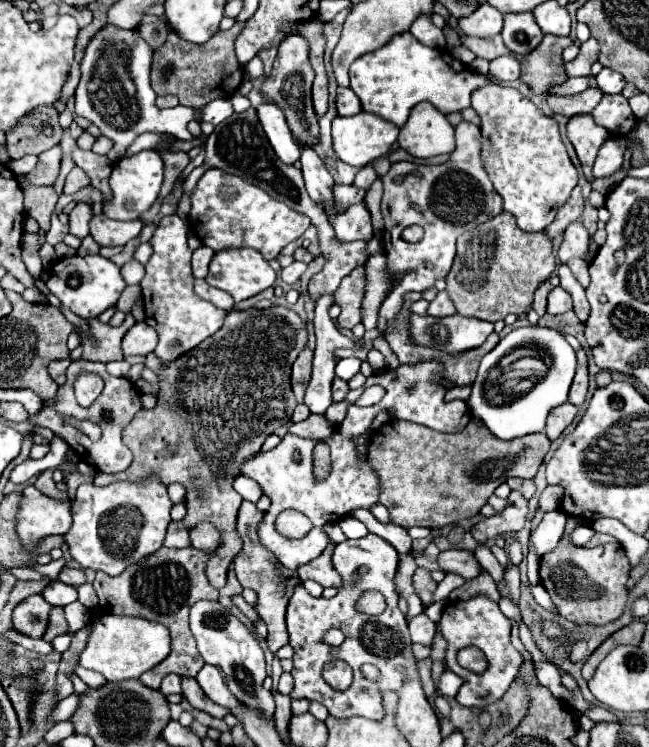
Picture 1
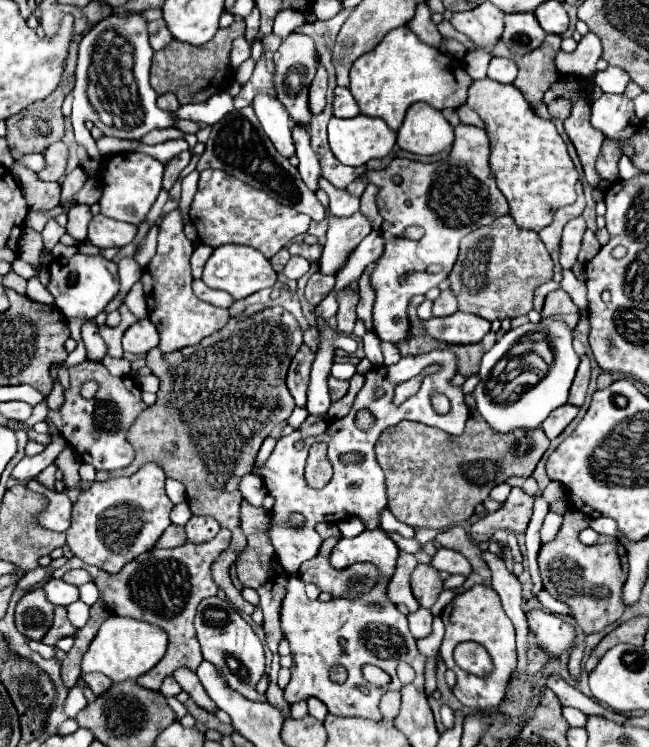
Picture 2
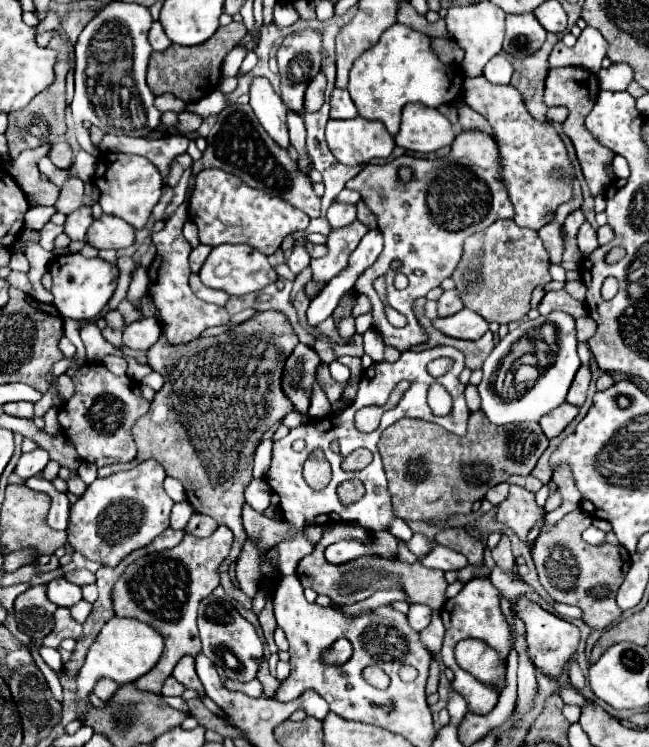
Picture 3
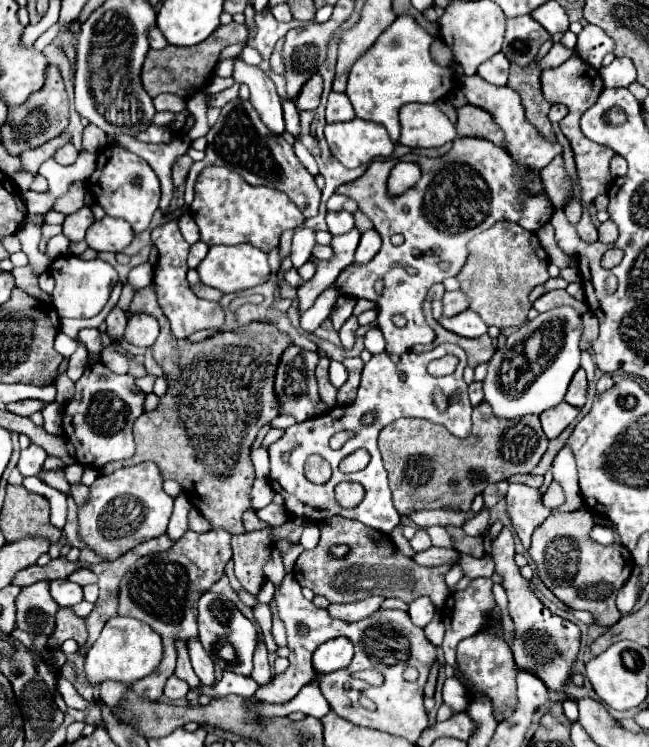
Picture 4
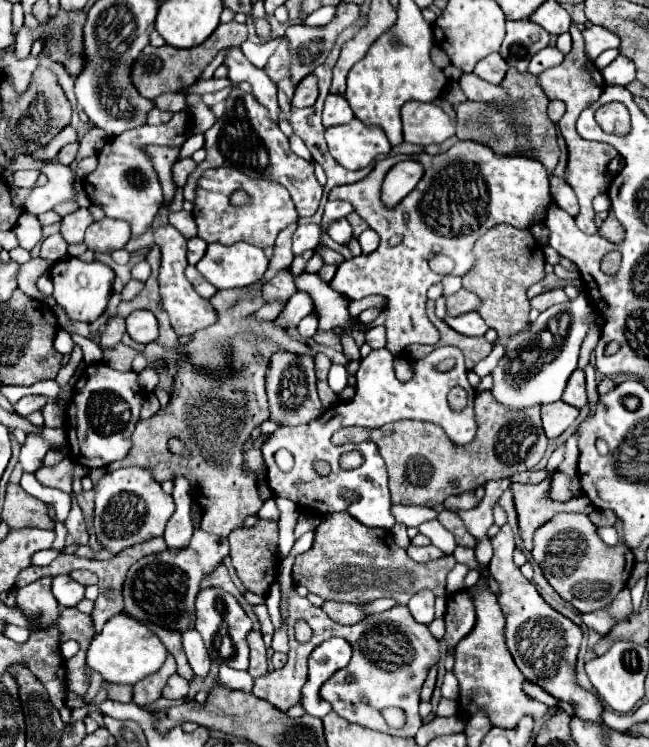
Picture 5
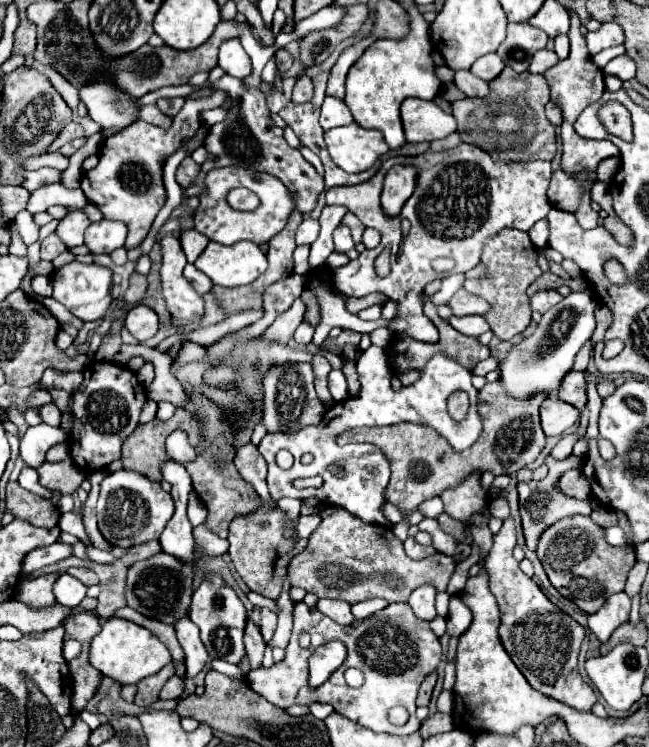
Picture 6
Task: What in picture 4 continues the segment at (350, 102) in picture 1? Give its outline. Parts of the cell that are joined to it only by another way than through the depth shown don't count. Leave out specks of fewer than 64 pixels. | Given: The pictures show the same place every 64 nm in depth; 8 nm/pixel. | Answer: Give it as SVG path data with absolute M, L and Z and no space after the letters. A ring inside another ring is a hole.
M330 92L328 96L328 104L326 104L326 122L332 124L332 122L346 122L346 120L352 120L356 114L354 114L354 108L348 100L346 94L340 94L340 92Z

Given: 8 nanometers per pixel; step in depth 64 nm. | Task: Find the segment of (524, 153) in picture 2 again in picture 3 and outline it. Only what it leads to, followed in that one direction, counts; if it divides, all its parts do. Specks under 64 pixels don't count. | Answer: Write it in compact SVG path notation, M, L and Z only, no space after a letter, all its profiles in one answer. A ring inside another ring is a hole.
M484 76L466 78L464 102L472 110L482 114L494 130L494 140L500 158L500 178L506 186L510 202L514 204L514 222L522 228L540 230L542 226L552 222L556 208L564 202L570 202L574 196L572 180L576 174L562 138L548 120L540 122L530 116L520 92L510 84L492 84ZM554 170L564 172L564 176L556 178Z

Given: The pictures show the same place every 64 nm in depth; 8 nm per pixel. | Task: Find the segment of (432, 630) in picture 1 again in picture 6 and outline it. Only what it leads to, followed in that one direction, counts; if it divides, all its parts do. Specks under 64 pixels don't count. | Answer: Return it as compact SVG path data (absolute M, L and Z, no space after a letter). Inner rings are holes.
M428 584L416 588L408 600L412 612L416 612L416 616L420 620L434 620L436 618L436 608L434 608L434 598L436 598L436 590L430 588Z

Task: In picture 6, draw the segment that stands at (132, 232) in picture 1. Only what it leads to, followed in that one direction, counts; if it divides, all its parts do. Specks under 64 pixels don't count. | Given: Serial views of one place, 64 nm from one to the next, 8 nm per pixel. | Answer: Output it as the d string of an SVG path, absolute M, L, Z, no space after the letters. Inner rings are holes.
M100 220L86 228L84 244L90 248L92 254L110 254L116 248L124 246L126 232L128 232L128 228L124 222Z

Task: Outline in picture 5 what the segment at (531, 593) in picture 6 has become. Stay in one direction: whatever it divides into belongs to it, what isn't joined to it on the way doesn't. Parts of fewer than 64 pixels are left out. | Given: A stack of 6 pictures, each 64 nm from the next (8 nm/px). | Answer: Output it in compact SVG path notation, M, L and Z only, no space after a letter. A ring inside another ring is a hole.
M508 524L500 528L500 532L492 538L494 556L490 560L490 574L500 584L500 606L506 616L506 644L508 650L520 668L520 672L532 680L534 684L542 686L548 694L552 694L560 702L570 702L576 708L576 716L586 722L602 724L602 702L576 684L576 656L582 640L582 630L572 620L550 608L542 596L536 592L534 584L526 580L520 568L512 562L514 552L514 532Z

